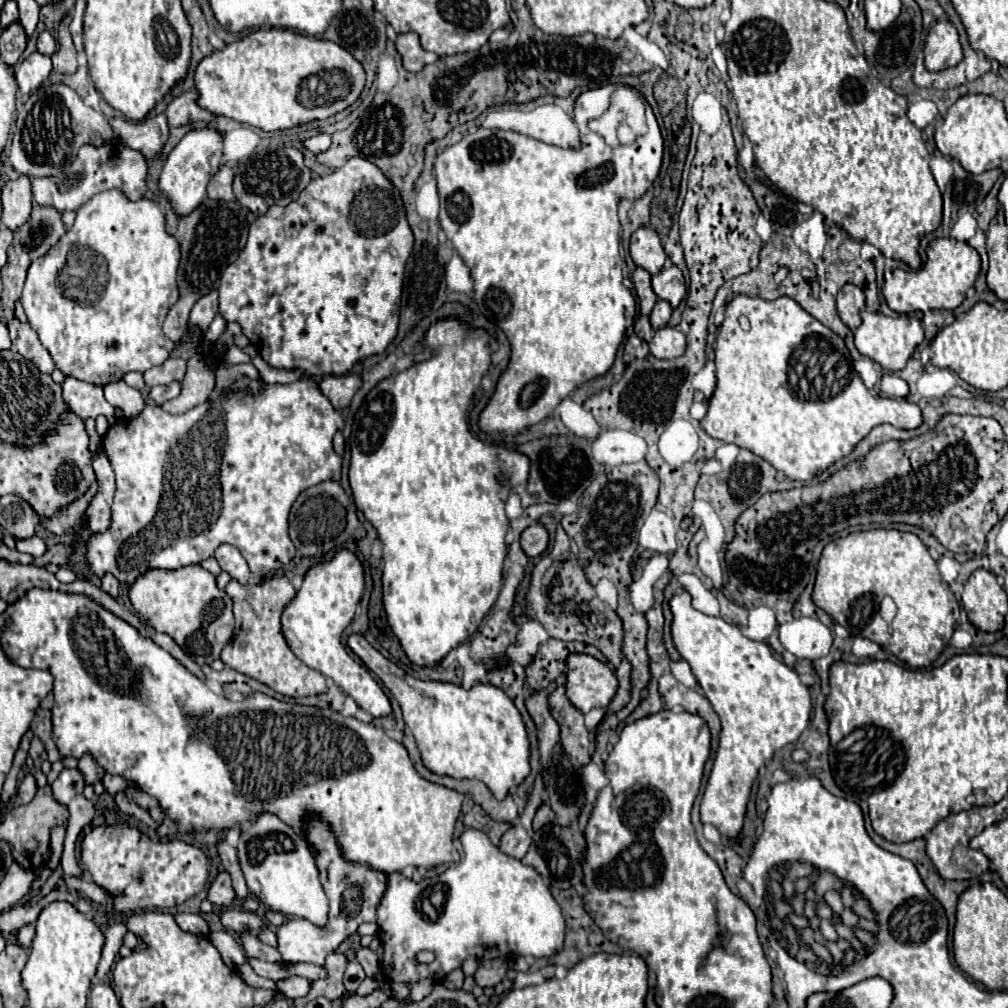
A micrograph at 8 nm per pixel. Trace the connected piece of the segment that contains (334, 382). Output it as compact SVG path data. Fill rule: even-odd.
M342 374L342 376L326 376L318 382L318 388L326 398L330 398L332 406L336 410L342 410L350 406L352 396L362 386L362 380L358 374Z

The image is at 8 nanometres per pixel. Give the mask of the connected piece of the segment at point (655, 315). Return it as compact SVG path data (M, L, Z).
M658 300L656 306L654 306L654 310L652 310L652 314L650 314L650 324L652 324L652 328L658 330L658 328L666 326L668 320L670 320L670 314L672 314L670 304L668 304L666 300Z

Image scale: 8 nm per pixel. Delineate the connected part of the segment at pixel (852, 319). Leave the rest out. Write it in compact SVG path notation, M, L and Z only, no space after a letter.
M846 284L836 296L838 314L850 330L856 330L862 324L862 320L860 320L862 306L864 306L864 292L854 284Z

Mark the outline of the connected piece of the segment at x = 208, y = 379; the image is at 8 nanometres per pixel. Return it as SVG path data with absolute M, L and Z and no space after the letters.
M194 354L188 360L186 376L182 382L182 394L164 402L161 407L170 414L184 414L186 410L206 402L212 392L212 386L214 386L212 370L202 362L198 354Z

